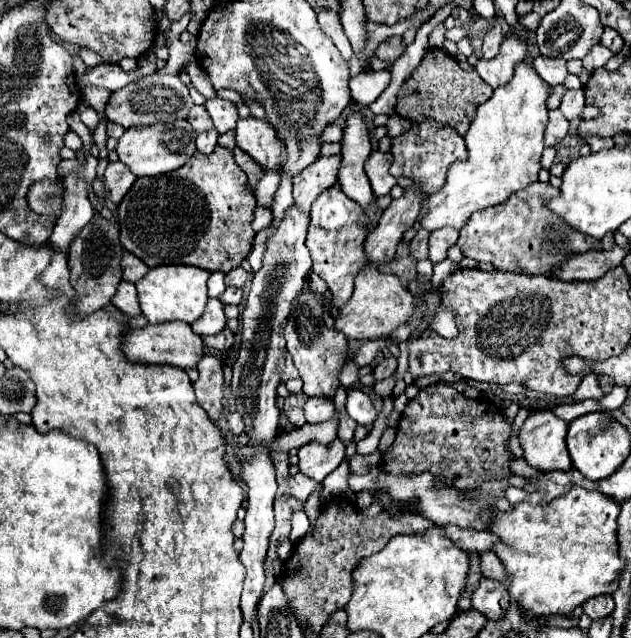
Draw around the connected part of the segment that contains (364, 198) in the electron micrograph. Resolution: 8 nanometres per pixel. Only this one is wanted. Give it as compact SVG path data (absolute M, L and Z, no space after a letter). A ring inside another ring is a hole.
M358 112L350 114L342 136L342 168L338 172L338 182L342 192L362 208L368 208L374 200L374 192L364 172L364 162L370 150L370 134L362 116Z

